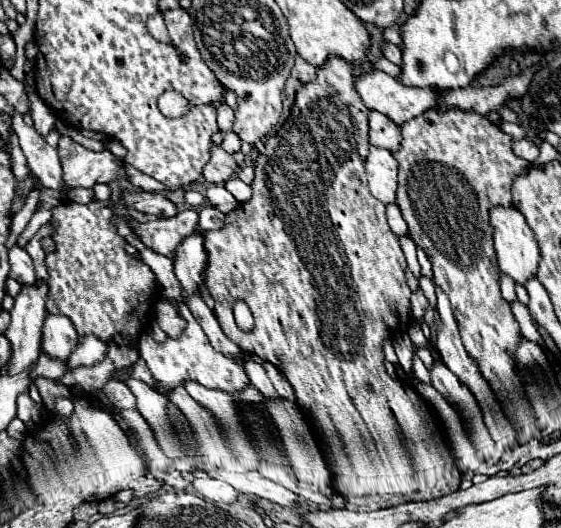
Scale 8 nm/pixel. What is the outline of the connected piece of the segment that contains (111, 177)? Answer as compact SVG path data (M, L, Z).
M61 135L57 151L67 191L75 187L93 187L95 183L109 183L125 177L119 169L121 159L109 151L93 153L67 135Z

